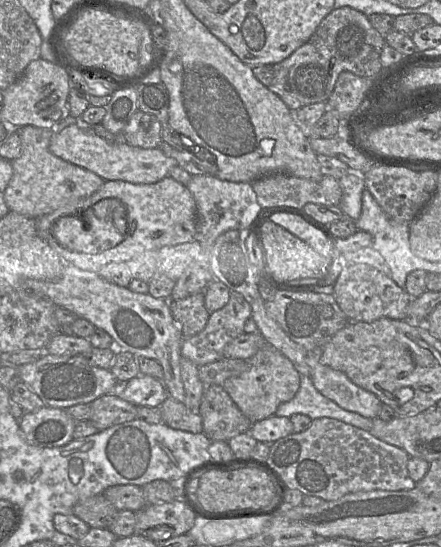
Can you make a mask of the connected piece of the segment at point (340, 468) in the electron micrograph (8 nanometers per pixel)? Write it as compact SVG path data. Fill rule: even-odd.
M318 418L300 433L292 433L271 444L267 463L273 468L289 489L297 489L304 496L316 496L324 501L337 500L359 491L411 490L416 483L410 478L407 463L409 455L401 448L390 445L371 435L368 431L333 418Z

